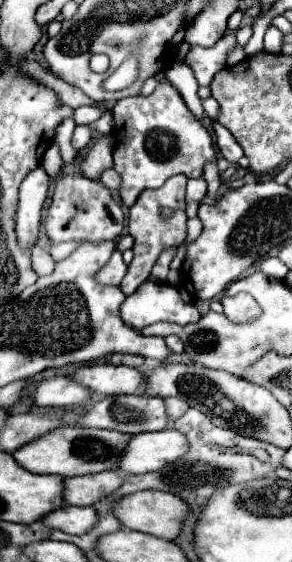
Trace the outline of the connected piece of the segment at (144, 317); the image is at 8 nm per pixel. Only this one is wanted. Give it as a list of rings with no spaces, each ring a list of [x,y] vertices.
[[[154,281],[142,283],[136,293],[126,297],[120,307],[120,315],[122,321],[134,329],[142,329],[158,321],[188,325],[200,319],[200,311],[194,305],[184,303],[176,287]]]

